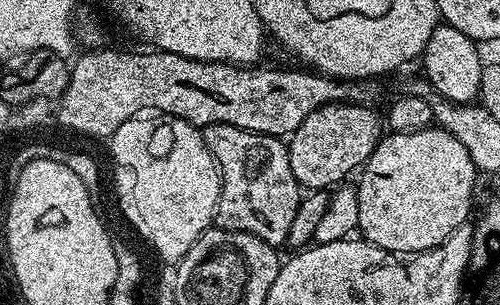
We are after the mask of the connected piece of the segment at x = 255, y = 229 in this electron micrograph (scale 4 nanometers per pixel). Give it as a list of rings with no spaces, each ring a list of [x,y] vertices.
[[[213,123],[201,128],[201,132],[222,175],[214,223],[226,231],[255,235],[269,247],[281,248],[304,196],[296,177],[292,177],[289,146],[279,136],[252,133],[236,125]]]

